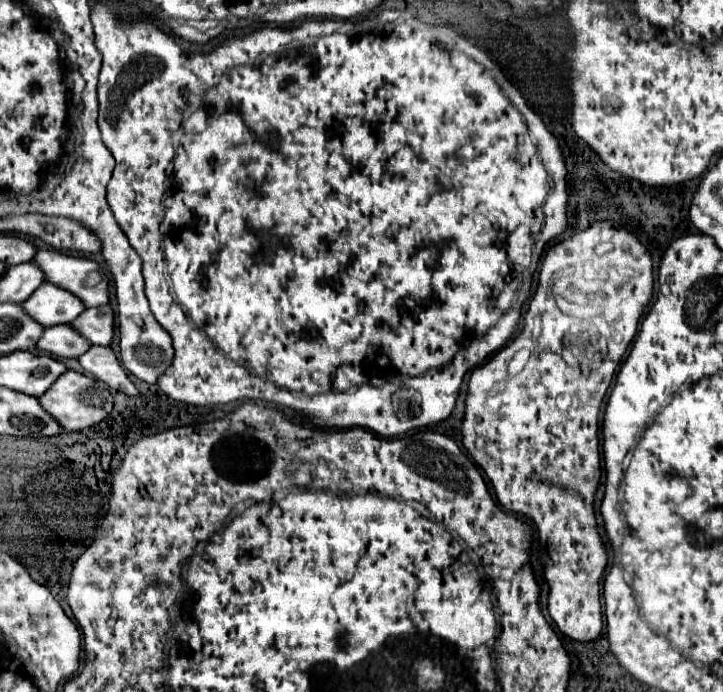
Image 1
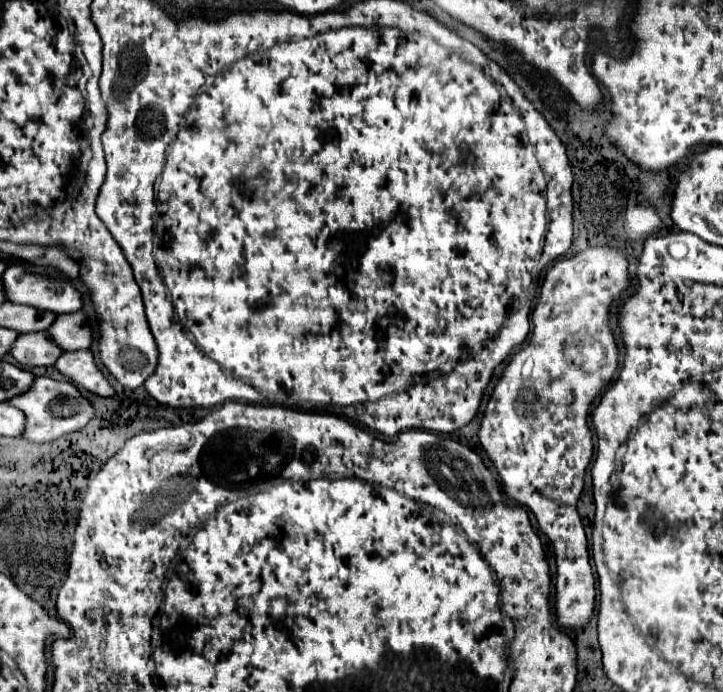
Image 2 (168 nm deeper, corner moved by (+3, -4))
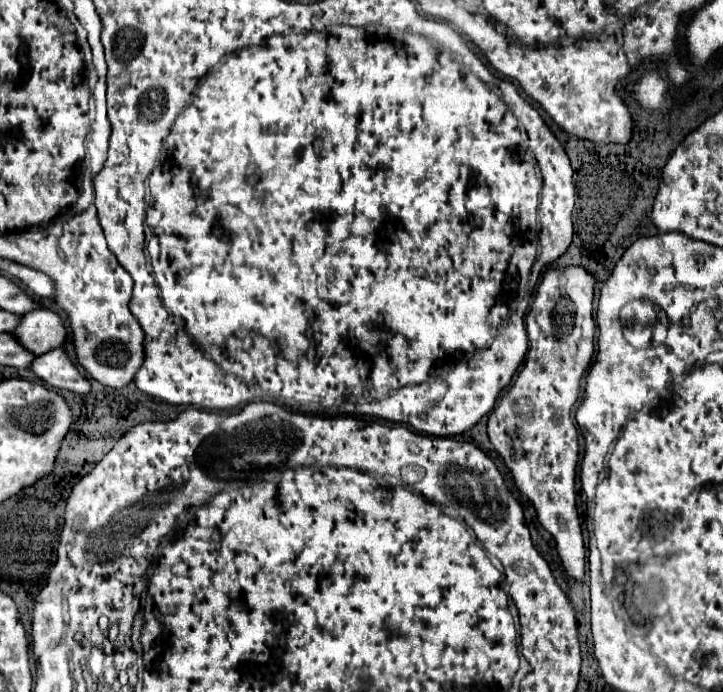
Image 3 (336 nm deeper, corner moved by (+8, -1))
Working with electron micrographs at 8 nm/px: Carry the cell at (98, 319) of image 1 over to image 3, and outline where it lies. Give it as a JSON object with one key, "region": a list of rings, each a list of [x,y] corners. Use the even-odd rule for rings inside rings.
{"region":[[[46,308],[24,314],[10,334],[36,356],[62,346],[66,340],[66,328],[62,326],[60,316]]]}

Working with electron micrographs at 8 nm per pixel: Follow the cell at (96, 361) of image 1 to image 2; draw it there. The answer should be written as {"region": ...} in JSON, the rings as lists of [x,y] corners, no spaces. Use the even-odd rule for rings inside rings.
{"region":[[[89,349],[61,355],[61,359],[57,359],[55,367],[59,369],[61,375],[65,375],[65,379],[71,379],[79,389],[85,389],[85,391],[101,395],[101,397],[115,395],[113,385],[107,381],[107,377],[99,369],[99,365]]]}

